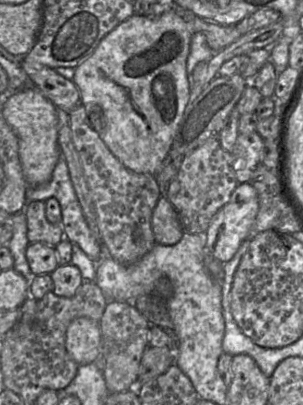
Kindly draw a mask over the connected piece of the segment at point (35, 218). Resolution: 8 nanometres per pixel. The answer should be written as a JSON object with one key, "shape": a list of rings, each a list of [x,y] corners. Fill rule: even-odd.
{"shape":[[[27,202],[24,208],[27,221],[27,238],[30,243],[45,243],[56,246],[64,237],[64,230],[60,224],[50,223],[45,214],[45,202]]]}

